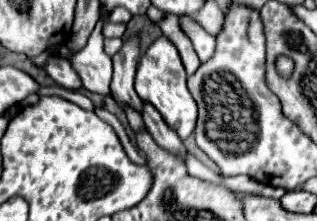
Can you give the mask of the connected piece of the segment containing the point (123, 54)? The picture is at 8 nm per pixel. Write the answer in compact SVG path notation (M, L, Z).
M138 37L128 39L122 49L112 57L114 61L114 77L112 77L112 97L118 105L128 105L142 113L144 103L134 91L134 75L136 75L136 61L138 61Z

